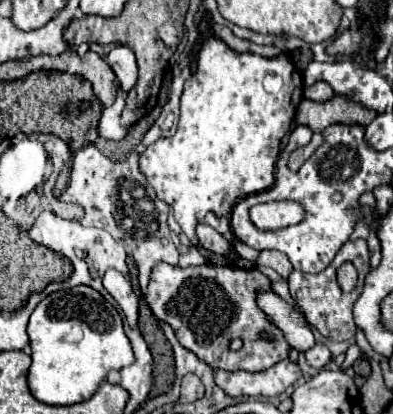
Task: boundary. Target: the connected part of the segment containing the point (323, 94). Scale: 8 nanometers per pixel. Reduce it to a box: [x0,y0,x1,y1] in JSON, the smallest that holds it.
[304,81,334,103]

